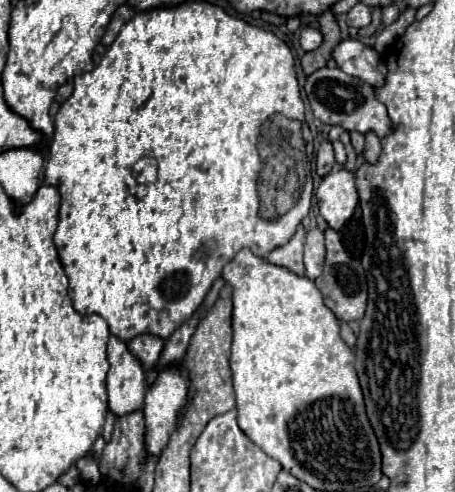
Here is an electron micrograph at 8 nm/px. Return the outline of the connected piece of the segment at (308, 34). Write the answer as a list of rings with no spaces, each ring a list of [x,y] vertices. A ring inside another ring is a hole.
[[[312,27],[302,29],[302,33],[300,33],[300,45],[302,45],[304,51],[314,51],[314,49],[318,49],[318,47],[322,45],[322,39],[324,39],[322,33],[316,31],[316,29],[312,29]]]

